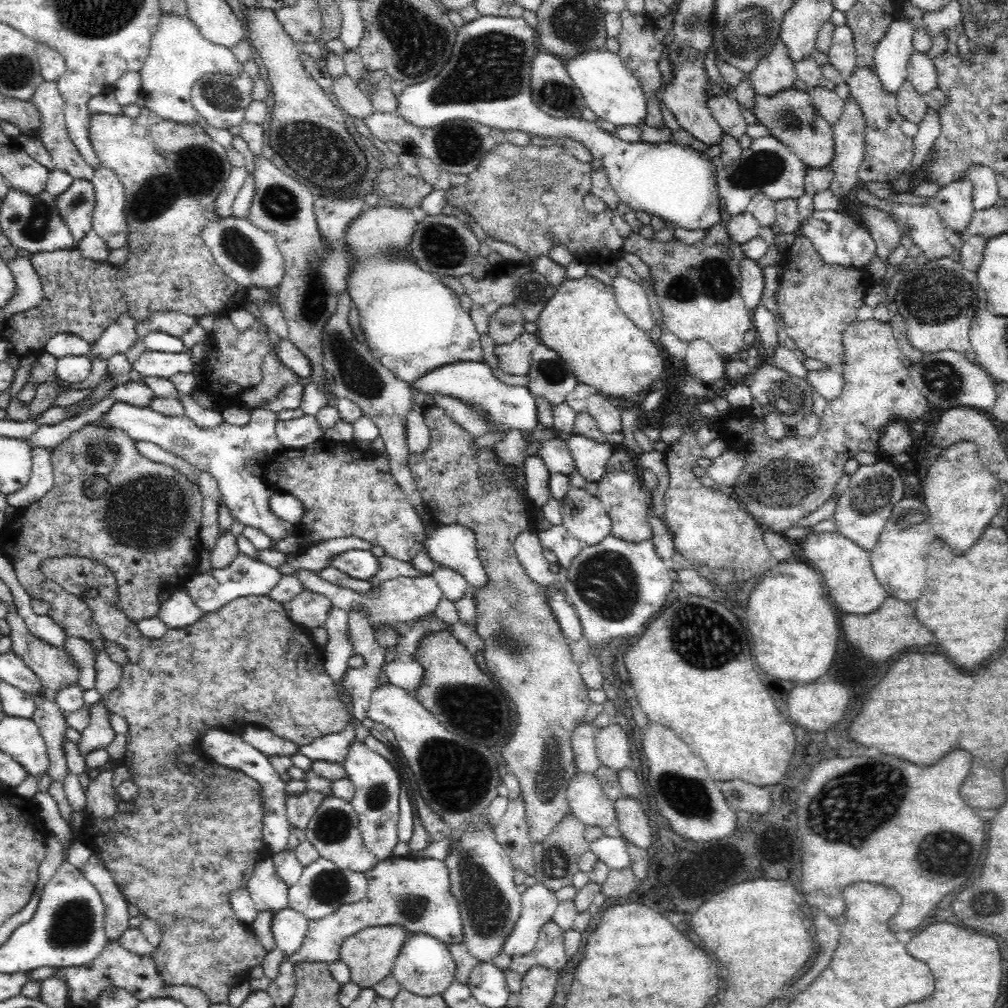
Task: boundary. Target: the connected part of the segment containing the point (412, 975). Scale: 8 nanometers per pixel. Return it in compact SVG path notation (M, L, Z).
M410 934L396 956L391 974L402 989L418 996L442 995L442 992L452 984L455 979L456 963L450 954L449 946L432 936Z

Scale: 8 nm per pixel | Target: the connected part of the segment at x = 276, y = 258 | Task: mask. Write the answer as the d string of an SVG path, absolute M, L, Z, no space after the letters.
M228 216L210 220L204 226L202 239L208 240L208 249L214 254L214 260L222 272L238 283L242 290L250 286L270 290L282 282L284 259L274 237L252 224L248 218Z

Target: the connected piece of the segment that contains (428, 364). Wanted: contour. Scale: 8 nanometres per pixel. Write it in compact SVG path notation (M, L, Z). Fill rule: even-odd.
M378 206L374 208L368 208L366 212L360 212L358 218L352 218L352 224L348 224L346 228L346 234L344 234L343 244L347 244L348 251L354 255L354 266L352 266L351 276L348 276L347 292L351 296L351 302L356 307L356 310L360 314L360 327L364 332L364 339L369 350L373 353L376 361L379 361L385 368L388 368L397 380L402 383L407 383L412 386L414 382L418 381L420 377L426 375L428 372L436 371L441 367L447 365L454 365L462 362L480 362L485 363L484 354L480 342L481 335L477 332L475 322L471 320L470 312L462 309L460 300L458 299L459 294L454 292L448 285L445 285L439 276L434 275L430 272L424 272L416 262L411 262L411 258L405 258L403 255L392 255L392 248L408 248L411 236L413 235L414 229L418 222L414 219L410 208L404 208L403 206Z

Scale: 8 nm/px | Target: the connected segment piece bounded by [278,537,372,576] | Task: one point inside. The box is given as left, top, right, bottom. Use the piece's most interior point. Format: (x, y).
(316, 557)

